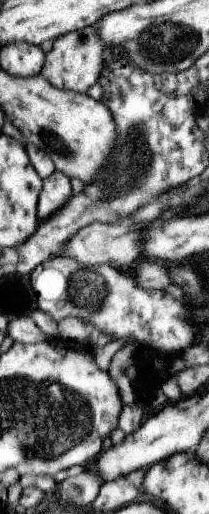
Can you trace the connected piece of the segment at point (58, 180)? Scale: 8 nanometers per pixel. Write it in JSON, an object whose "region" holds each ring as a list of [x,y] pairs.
{"region":[[[57,169],[42,180],[42,191],[38,200],[38,222],[45,222],[58,213],[73,196],[71,181]]]}

